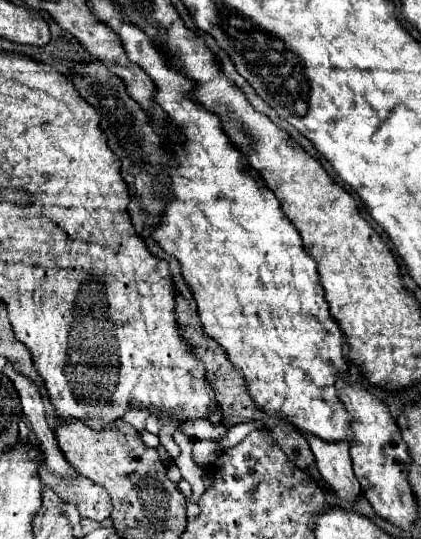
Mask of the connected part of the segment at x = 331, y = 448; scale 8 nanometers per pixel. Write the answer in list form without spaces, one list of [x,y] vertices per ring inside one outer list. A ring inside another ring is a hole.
[[[306,433],[304,437],[316,457],[316,467],[324,481],[338,493],[338,497],[354,501],[360,493],[360,483],[352,473],[352,463],[348,455],[350,445],[346,441],[328,443],[310,433]]]

